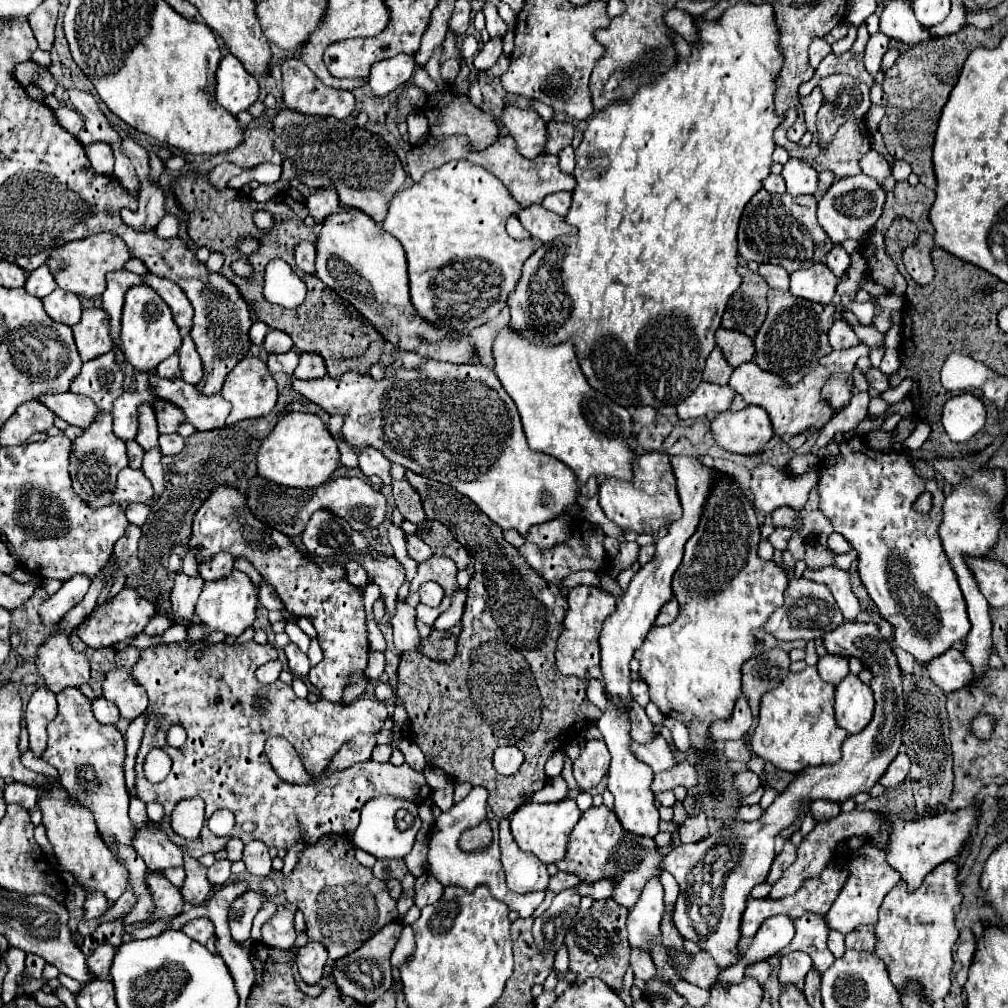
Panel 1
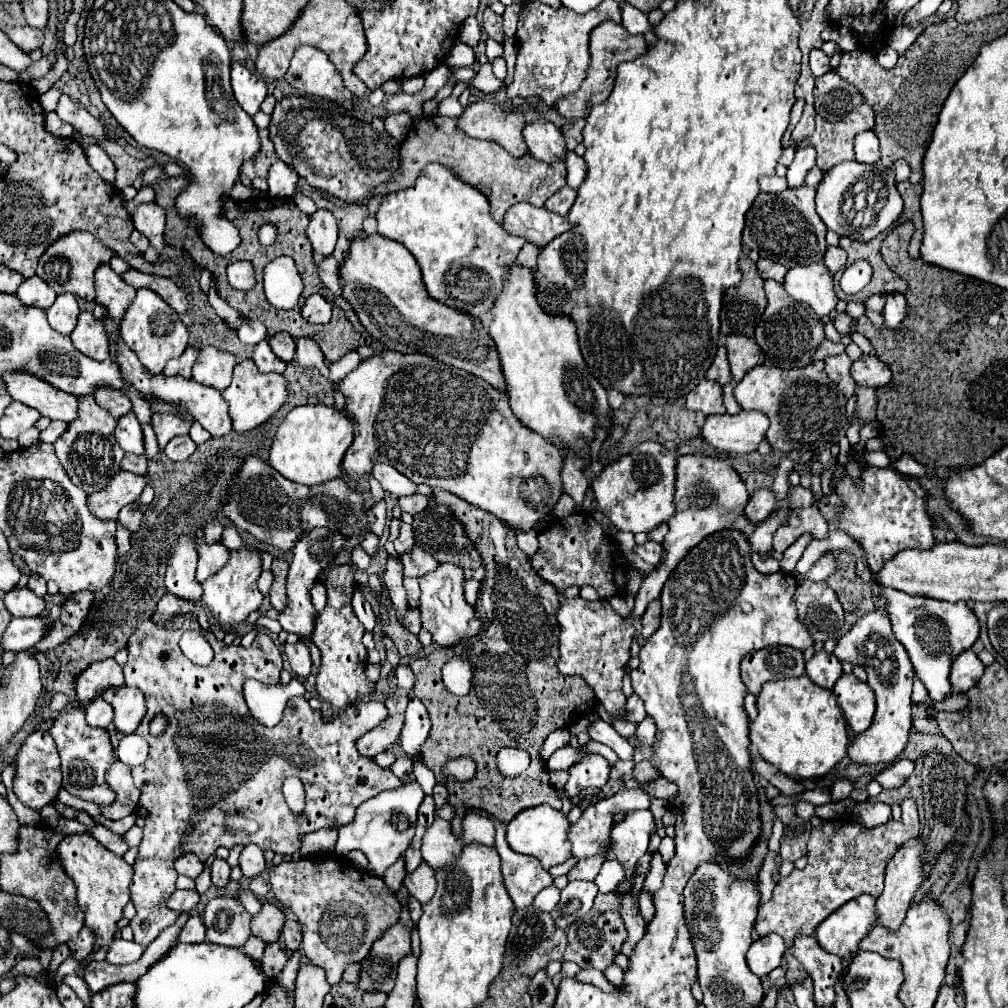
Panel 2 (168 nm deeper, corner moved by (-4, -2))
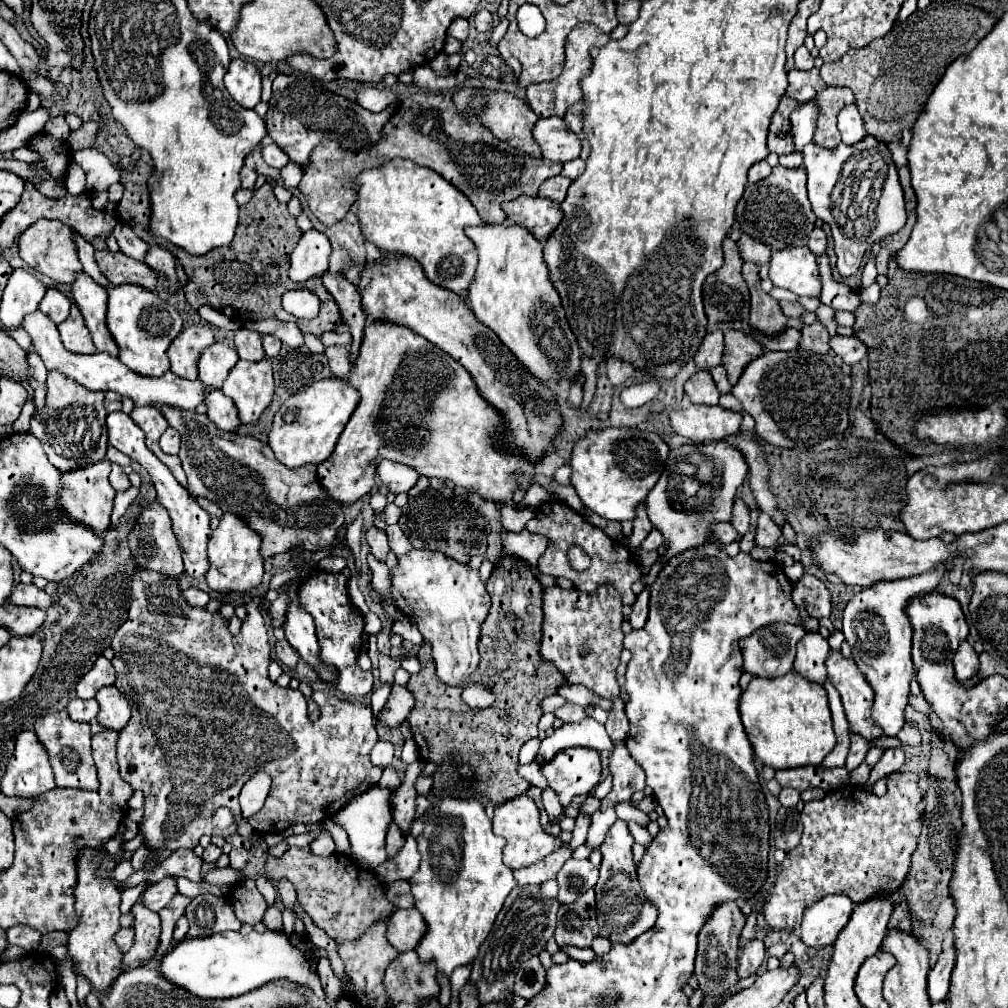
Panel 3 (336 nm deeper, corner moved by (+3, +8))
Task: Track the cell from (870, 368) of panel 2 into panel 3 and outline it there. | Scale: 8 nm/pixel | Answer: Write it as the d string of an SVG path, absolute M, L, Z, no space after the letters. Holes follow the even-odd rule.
M833 335L833 337L829 339L829 345L831 345L831 349L835 351L835 355L839 355L847 365L855 365L855 363L859 363L859 361L867 355L865 345L863 345L857 337Z

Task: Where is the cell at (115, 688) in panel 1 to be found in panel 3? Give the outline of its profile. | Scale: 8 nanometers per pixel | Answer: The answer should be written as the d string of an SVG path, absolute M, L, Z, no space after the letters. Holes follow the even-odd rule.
M111 685L111 687L101 689L95 699L99 703L97 723L105 729L121 731L131 717L129 701L125 699L125 695L119 689L115 689L115 685Z

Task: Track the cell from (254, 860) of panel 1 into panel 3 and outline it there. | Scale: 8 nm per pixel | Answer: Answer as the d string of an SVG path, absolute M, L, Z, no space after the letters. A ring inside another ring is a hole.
M231 849L229 859L231 859L231 867L233 867L233 869L243 869L243 867L247 865L249 853L247 853L245 849Z

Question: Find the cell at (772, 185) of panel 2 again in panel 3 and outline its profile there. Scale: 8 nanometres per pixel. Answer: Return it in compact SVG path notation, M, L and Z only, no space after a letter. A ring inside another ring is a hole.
M757 161L751 169L749 169L749 183L757 183L761 181L765 175L771 173L771 167L767 165L767 161Z

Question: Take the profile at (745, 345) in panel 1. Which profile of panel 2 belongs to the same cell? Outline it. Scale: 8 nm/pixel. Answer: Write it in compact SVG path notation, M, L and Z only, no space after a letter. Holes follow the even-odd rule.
M728 335L726 349L732 367L732 377L736 383L744 377L748 369L764 363L764 353L760 351L758 343L746 335Z

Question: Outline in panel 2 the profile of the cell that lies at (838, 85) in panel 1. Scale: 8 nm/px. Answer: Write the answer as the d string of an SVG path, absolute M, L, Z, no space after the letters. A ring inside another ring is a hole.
M834 71L816 79L814 107L830 123L838 123L840 119L846 117L848 111L856 109L864 101L866 101L864 95Z

